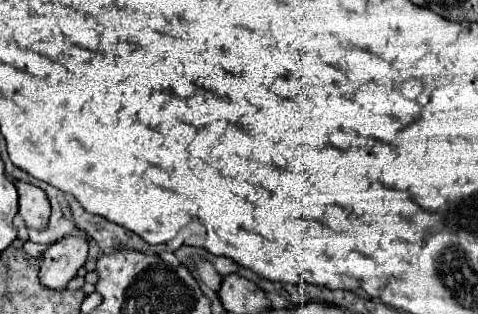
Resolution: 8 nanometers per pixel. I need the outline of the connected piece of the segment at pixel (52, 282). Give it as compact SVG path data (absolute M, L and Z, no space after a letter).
M81 232L51 244L41 262L39 282L49 290L65 290L67 284L77 276L77 270L85 264L87 248L85 234Z

